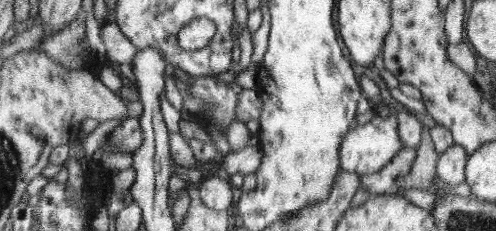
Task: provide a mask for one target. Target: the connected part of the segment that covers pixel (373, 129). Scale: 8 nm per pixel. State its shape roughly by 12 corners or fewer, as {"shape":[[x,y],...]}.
{"shape":[[376,114],[346,134],[341,169],[377,173],[404,148],[397,118]]}

